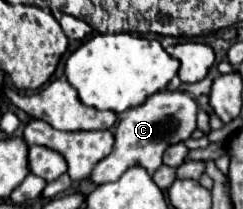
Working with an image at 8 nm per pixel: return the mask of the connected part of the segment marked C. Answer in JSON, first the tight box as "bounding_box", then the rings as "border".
{"bounding_box":[91,92,197,184],"border":[[[155,92],[153,96],[147,98],[147,102],[139,108],[131,108],[129,114],[125,118],[119,120],[117,130],[115,130],[115,148],[113,152],[103,158],[91,178],[95,184],[105,184],[105,182],[115,182],[121,178],[121,174],[131,168],[131,166],[141,166],[145,168],[151,176],[157,172],[157,168],[163,164],[163,152],[171,146],[171,144],[179,144],[185,142],[193,130],[197,128],[197,100],[187,96],[185,92]]]}

